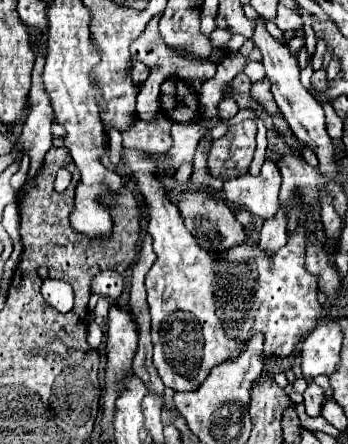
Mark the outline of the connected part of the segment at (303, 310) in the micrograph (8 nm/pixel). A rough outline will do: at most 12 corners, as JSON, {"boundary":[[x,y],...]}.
{"boundary":[[143,150],[153,362],[193,392],[263,334],[289,358],[317,326],[307,228],[267,254],[203,250]]}

